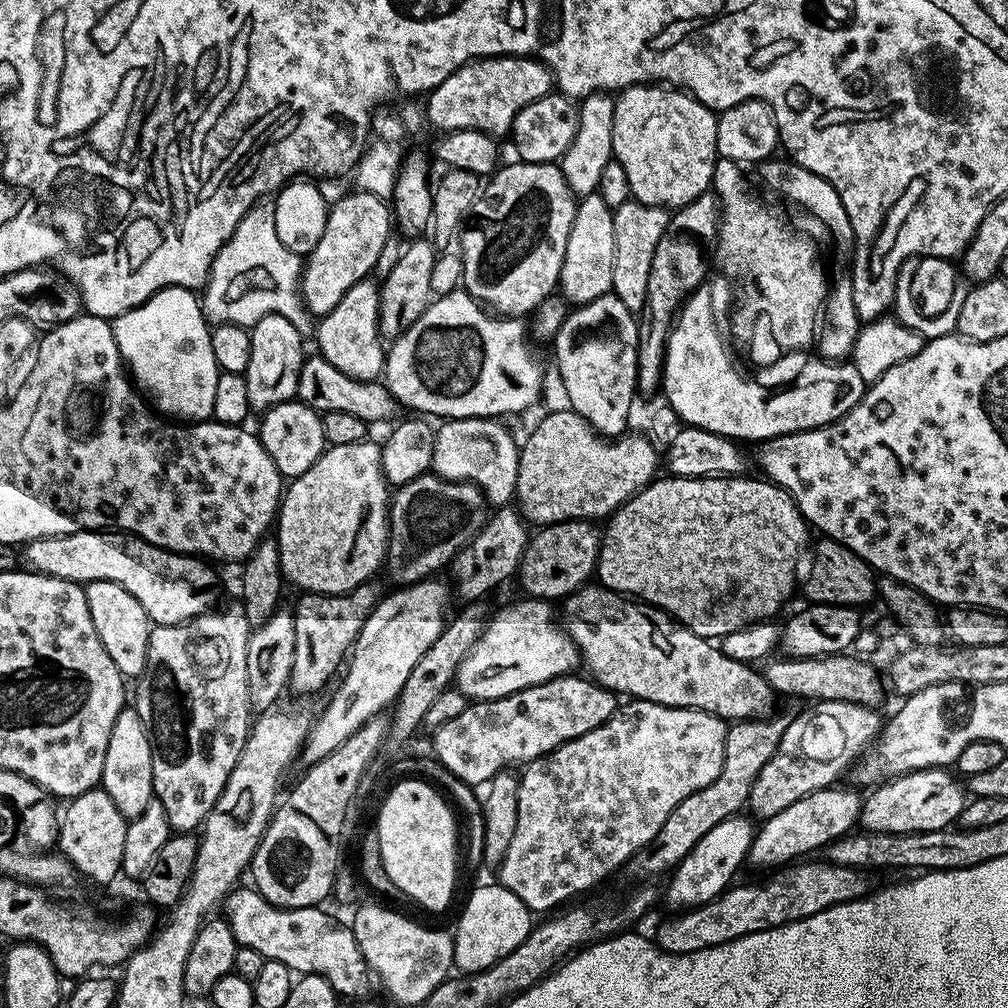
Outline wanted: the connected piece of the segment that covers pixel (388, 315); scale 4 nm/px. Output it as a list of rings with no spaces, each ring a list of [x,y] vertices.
[[[411,239],[404,253],[392,264],[392,269],[379,281],[380,301],[378,302],[378,322],[380,335],[385,341],[397,340],[428,308],[433,299],[432,275],[436,272],[438,249],[431,239]]]

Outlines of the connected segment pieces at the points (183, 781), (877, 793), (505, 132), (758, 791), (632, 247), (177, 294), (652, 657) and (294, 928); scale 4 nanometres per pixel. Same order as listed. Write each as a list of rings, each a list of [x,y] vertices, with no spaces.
[[[236,602],[219,608],[181,624],[155,625],[146,646],[144,669],[135,681],[134,707],[146,726],[152,747],[152,790],[155,799],[162,802],[162,810],[166,810],[169,829],[180,834],[191,833],[203,825],[214,802],[218,802],[230,770],[234,770],[240,752],[246,746],[250,731],[246,678],[246,646],[250,625],[243,603]]]
[[[947,767],[905,772],[903,776],[893,776],[869,792],[872,793],[863,797],[859,818],[859,823],[869,832],[942,830],[959,821],[966,803],[965,785]]]
[[[485,56],[464,64],[446,82],[427,93],[428,108],[426,120],[440,130],[475,128],[492,124],[493,137],[507,137],[512,131],[512,123],[522,110],[538,98],[553,91],[554,81],[548,68],[531,56]]]
[[[826,700],[817,701],[805,708],[808,709],[789,721],[781,742],[778,742],[778,750],[774,750],[774,758],[770,758],[770,762],[762,766],[748,792],[747,807],[752,808],[751,815],[760,816],[761,821],[769,820],[774,814],[778,814],[778,810],[786,810],[790,802],[798,802],[798,798],[806,794],[817,792],[819,788],[833,787],[839,781],[836,779],[844,771],[845,775],[855,765],[861,753],[877,739],[881,731],[882,718],[880,720],[876,710],[869,705],[846,703],[844,700]]]
[[[630,199],[612,213],[614,218],[614,278],[611,295],[617,296],[633,314],[643,313],[646,302],[646,286],[650,282],[650,266],[654,250],[662,234],[666,234],[669,209],[643,204]]]
[[[163,288],[161,292],[154,293],[145,304],[115,317],[111,326],[121,361],[126,365],[140,395],[149,405],[154,406],[157,413],[176,422],[185,418],[192,422],[208,422],[213,419],[214,393],[221,370],[214,362],[214,346],[210,346],[212,333],[209,321],[205,320],[201,301],[193,289]]]
[[[589,582],[577,592],[565,596],[562,607],[562,627],[580,651],[583,667],[588,667],[587,675],[621,697],[671,708],[702,710],[719,716],[725,722],[764,718],[773,711],[774,693],[761,671],[756,669],[755,672],[751,663],[727,657],[709,637],[694,634],[663,608],[655,608],[653,604],[613,592],[596,582]]]
[[[237,886],[228,893],[223,901],[223,919],[228,921],[230,930],[234,934],[237,945],[250,947],[258,954],[264,956],[265,960],[277,960],[282,962],[294,974],[307,974],[310,976],[321,976],[330,982],[337,997],[344,996],[368,996],[374,988],[374,973],[369,968],[362,950],[356,944],[356,935],[352,933],[351,927],[339,924],[332,916],[327,916],[323,907],[315,908],[276,908],[263,894],[257,892],[255,887]]]

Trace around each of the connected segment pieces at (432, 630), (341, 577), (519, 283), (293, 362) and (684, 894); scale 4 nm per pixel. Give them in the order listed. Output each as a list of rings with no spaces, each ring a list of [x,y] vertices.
[[[429,578],[426,580],[420,580],[417,584],[404,584],[403,586],[397,587],[396,592],[392,592],[383,597],[380,603],[377,604],[376,608],[372,613],[364,619],[364,625],[362,630],[356,636],[356,643],[352,645],[350,649],[350,655],[346,660],[346,667],[343,669],[342,675],[344,677],[340,680],[340,685],[332,692],[332,697],[328,700],[328,705],[320,712],[320,717],[317,715],[312,721],[312,727],[308,729],[308,738],[302,745],[302,760],[305,765],[316,764],[322,758],[326,758],[334,750],[338,750],[338,746],[342,746],[342,742],[346,742],[346,738],[350,738],[350,734],[354,734],[360,727],[362,727],[366,721],[370,718],[383,713],[389,706],[395,704],[396,696],[402,690],[402,686],[406,682],[406,678],[410,678],[410,670],[414,670],[414,665],[418,663],[418,658],[422,658],[422,654],[426,654],[426,650],[430,650],[431,644],[434,642],[434,638],[438,638],[438,634],[442,634],[446,623],[446,615],[444,611],[448,608],[448,592],[450,596],[450,588],[447,583],[443,584],[442,581],[436,580],[440,578]]]
[[[365,438],[359,440],[358,442],[350,442],[350,446],[325,447],[323,454],[321,454],[321,456],[314,462],[314,466],[310,466],[310,470],[306,470],[306,474],[295,477],[295,479],[293,479],[291,483],[289,483],[287,487],[285,487],[282,493],[278,519],[274,524],[274,539],[276,545],[278,546],[278,554],[280,555],[280,573],[284,575],[285,581],[287,581],[289,585],[293,584],[293,586],[296,588],[304,588],[300,590],[303,590],[305,593],[319,594],[322,596],[340,596],[344,592],[353,592],[353,590],[357,588],[358,585],[371,581],[373,579],[372,574],[379,568],[380,562],[383,560],[384,556],[386,557],[386,549],[388,546],[388,506],[390,503],[390,485],[388,481],[385,480],[384,471],[382,470],[382,466],[380,465],[380,444],[376,442],[374,442],[374,444],[371,444],[370,441],[371,439]]]
[[[515,163],[508,164],[505,168],[504,165],[497,167],[487,183],[481,187],[480,197],[472,207],[472,215],[468,217],[459,233],[458,244],[460,240],[460,272],[464,275],[463,291],[481,305],[505,317],[524,318],[531,314],[547,296],[557,291],[577,201],[562,174],[559,163]]]
[[[278,314],[262,318],[250,331],[250,366],[243,372],[246,398],[249,409],[256,411],[257,408],[257,413],[263,414],[274,406],[297,399],[298,378],[306,359],[305,337],[286,317]]]
[[[737,814],[718,822],[718,826],[714,826],[714,830],[706,834],[706,838],[696,843],[694,850],[690,850],[687,858],[676,865],[667,877],[668,889],[662,892],[663,903],[665,900],[672,910],[696,908],[728,891],[730,885],[737,879],[736,871],[742,866],[745,867],[748,851],[752,845],[754,824],[751,824],[753,821],[747,815],[745,816]]]

